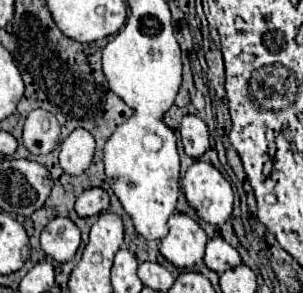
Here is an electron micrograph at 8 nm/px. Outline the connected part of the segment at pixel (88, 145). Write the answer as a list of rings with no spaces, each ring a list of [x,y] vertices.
[[[75,129],[59,149],[59,165],[67,175],[81,175],[93,161],[95,139],[85,129]]]

